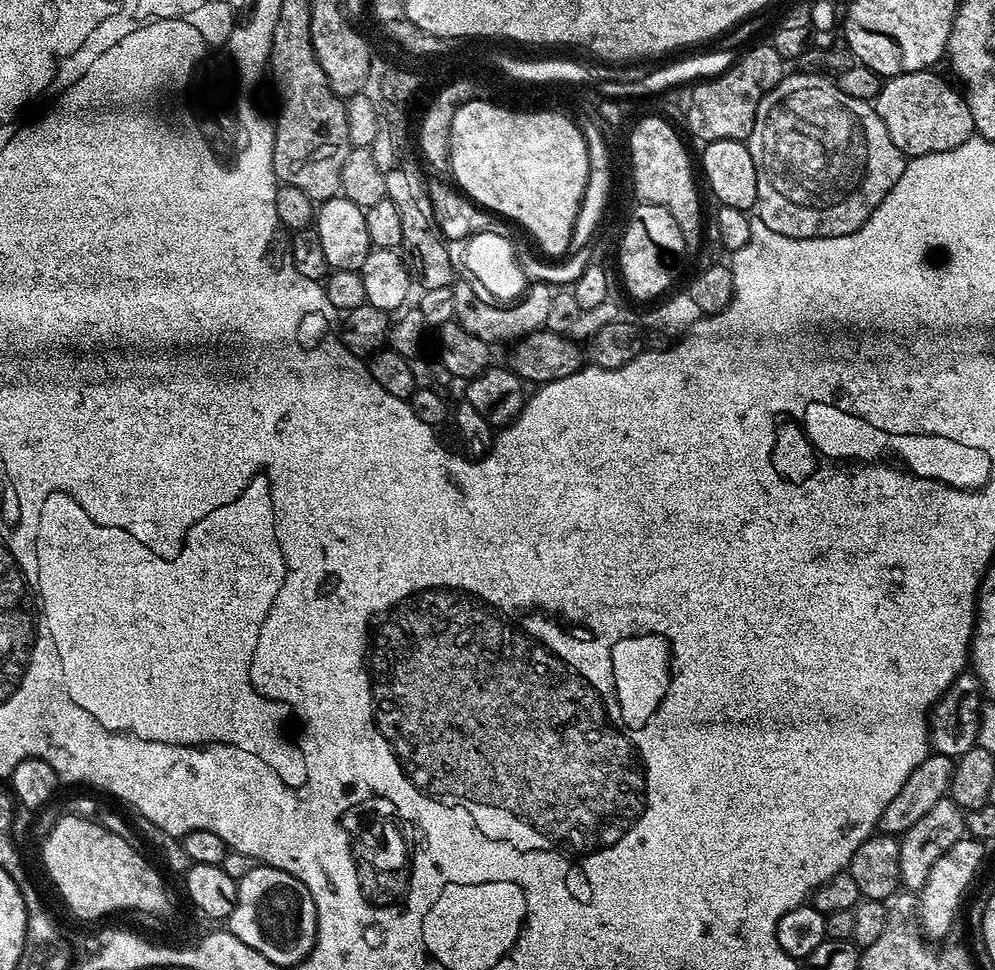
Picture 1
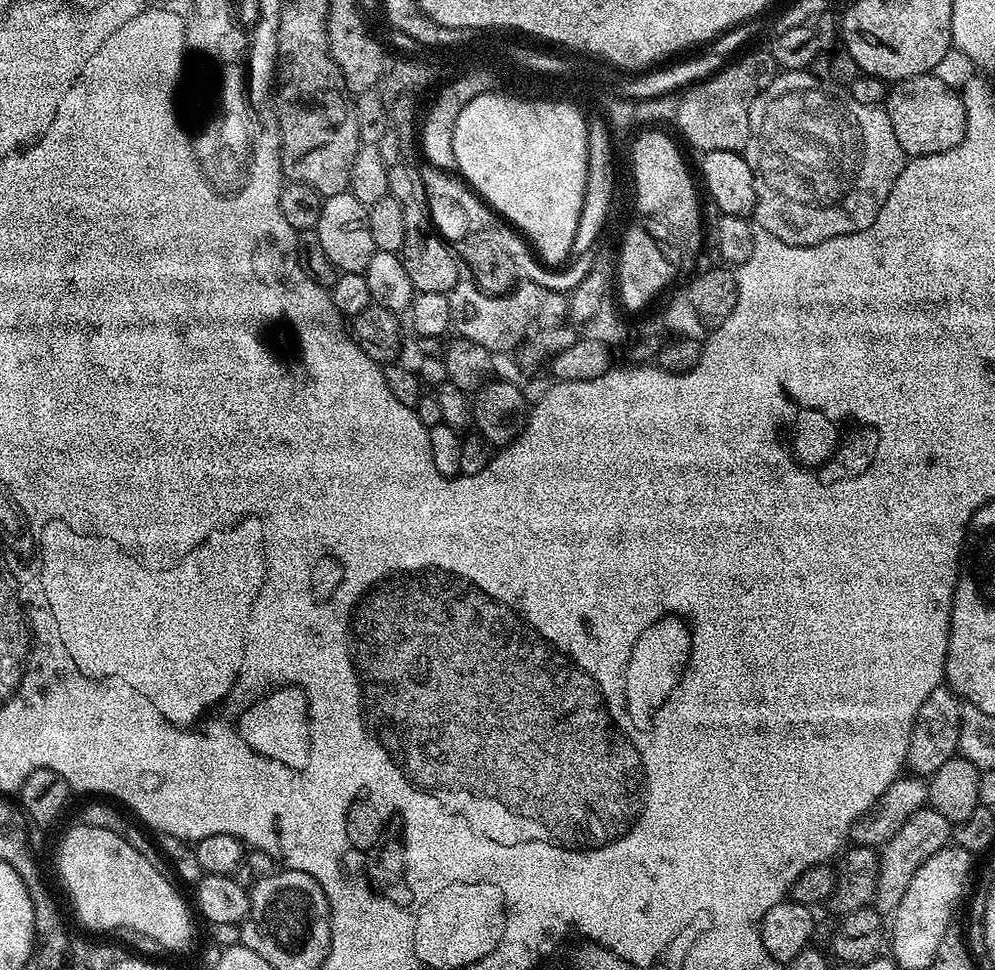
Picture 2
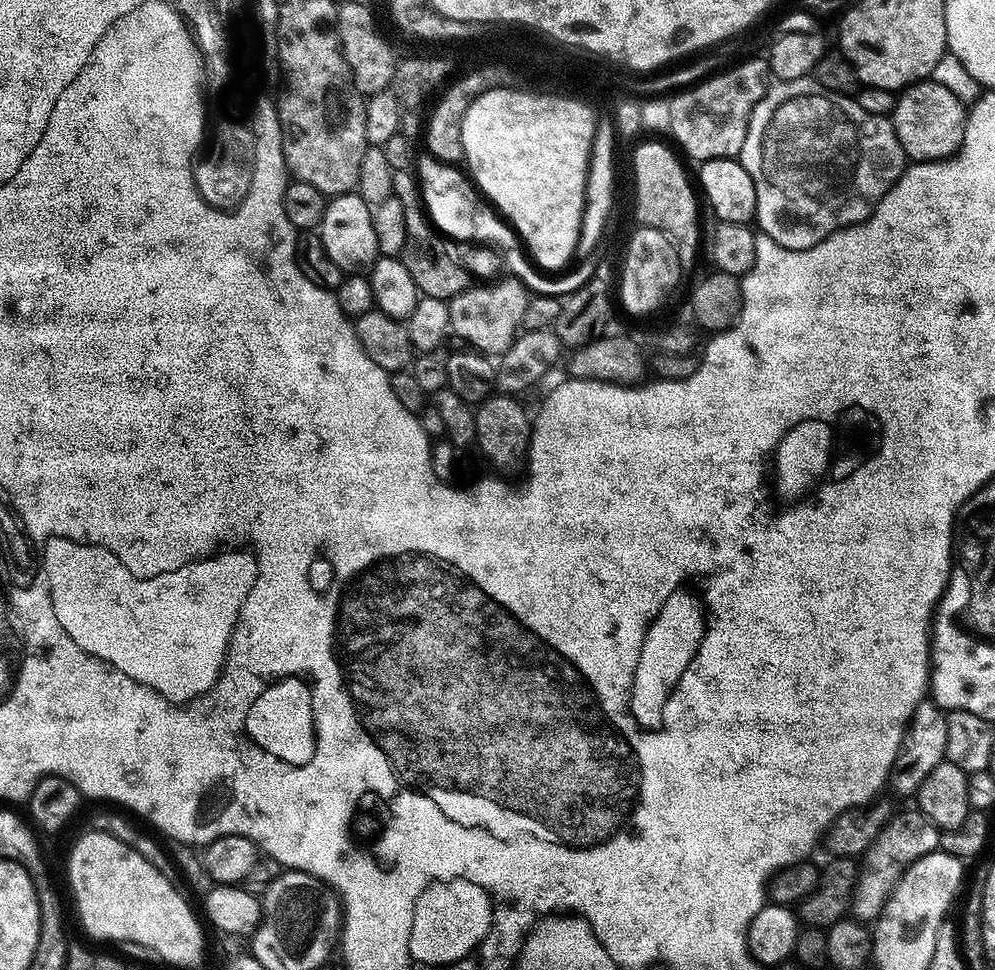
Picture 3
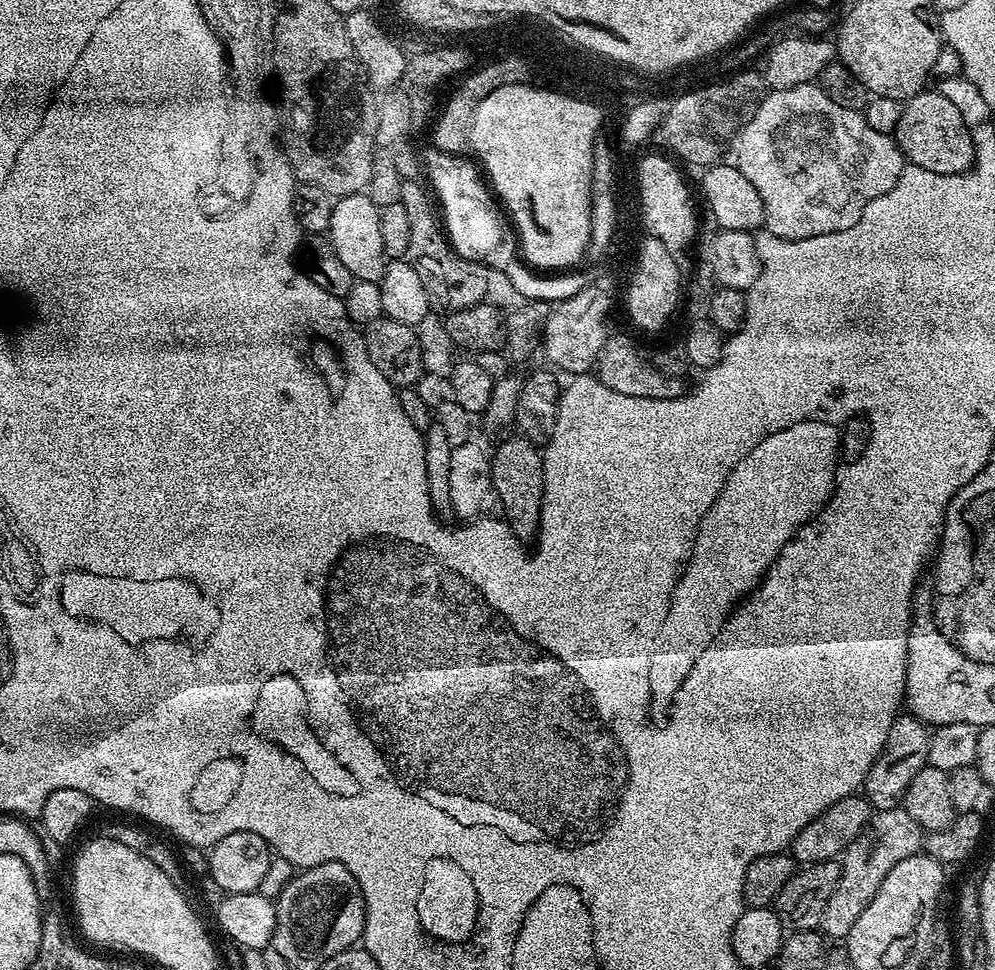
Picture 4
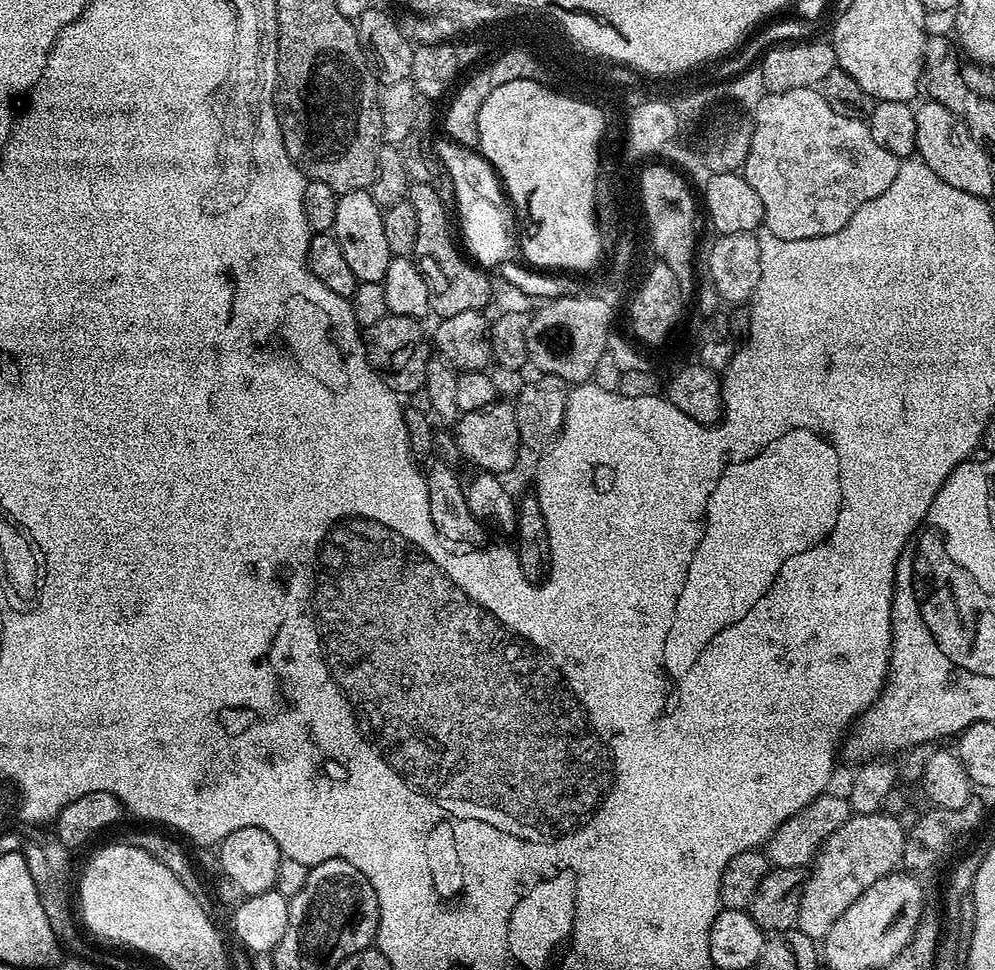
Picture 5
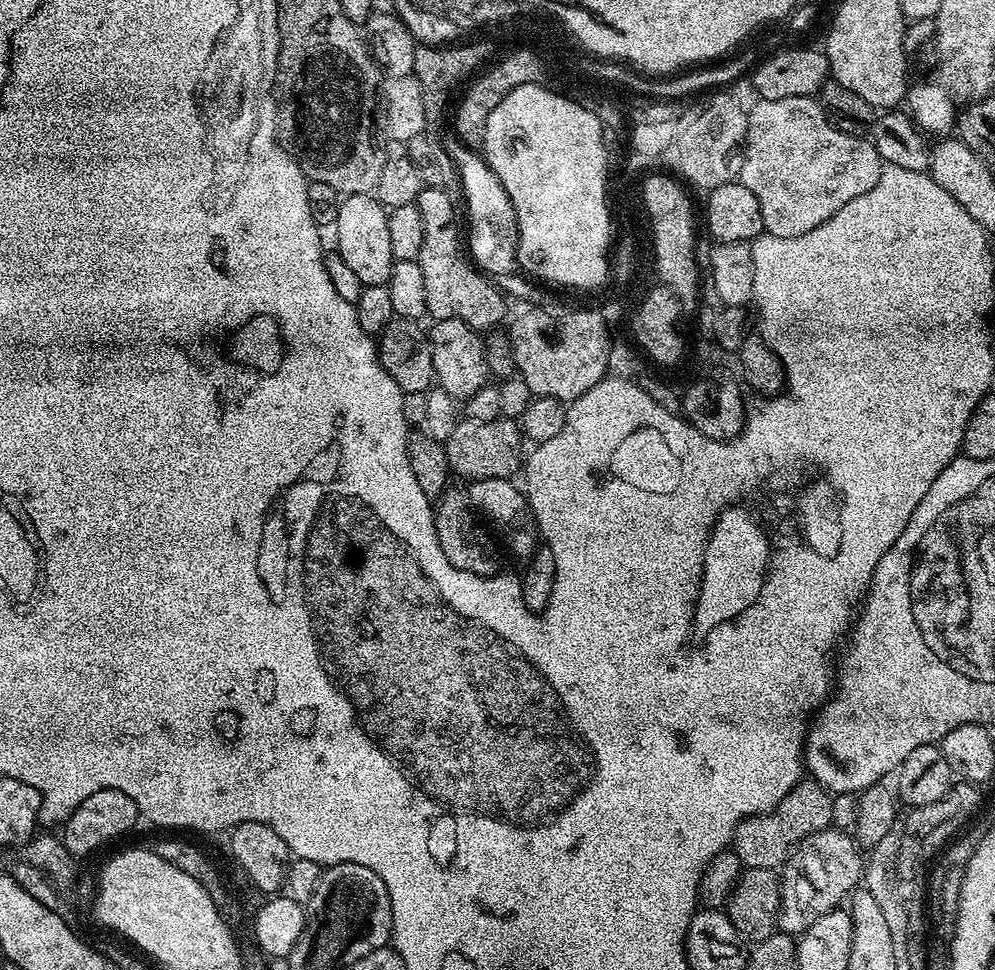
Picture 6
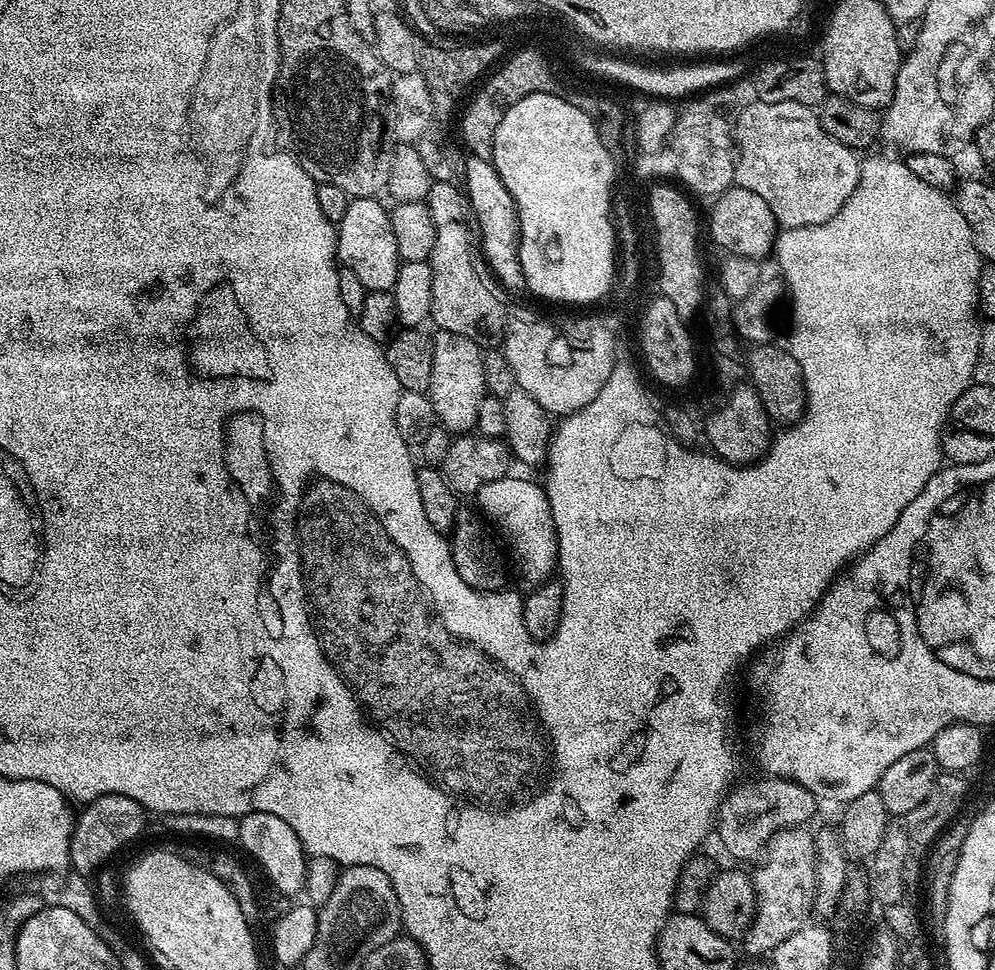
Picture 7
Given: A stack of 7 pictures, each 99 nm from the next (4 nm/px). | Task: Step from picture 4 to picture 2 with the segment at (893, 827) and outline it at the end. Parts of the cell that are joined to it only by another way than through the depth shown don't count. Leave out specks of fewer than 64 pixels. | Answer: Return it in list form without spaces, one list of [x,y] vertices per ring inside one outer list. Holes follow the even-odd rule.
[[[925,806],[922,810],[918,810],[918,814],[914,814],[914,818],[910,818],[910,822],[906,822],[906,826],[902,826],[902,830],[898,830],[898,834],[894,834],[894,838],[890,838],[888,844],[883,845],[880,852],[878,890],[874,901],[875,907],[881,913],[895,913],[922,862],[938,854],[938,850],[949,847],[952,826],[953,823],[943,817],[938,810]]]

